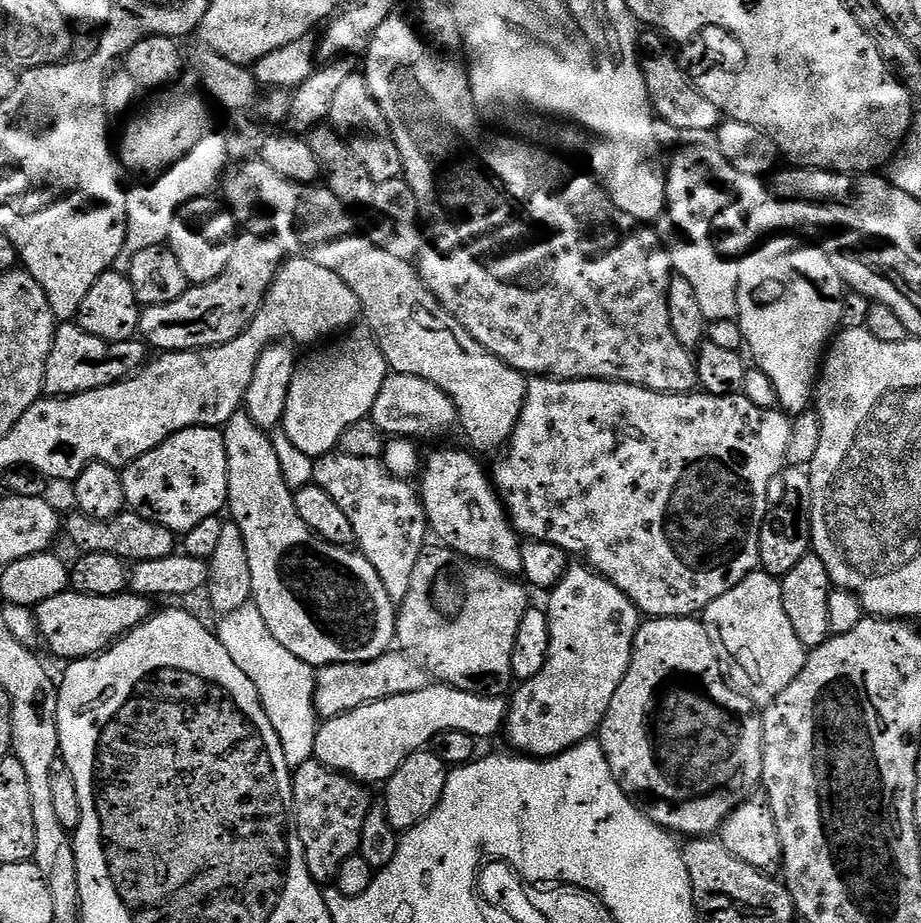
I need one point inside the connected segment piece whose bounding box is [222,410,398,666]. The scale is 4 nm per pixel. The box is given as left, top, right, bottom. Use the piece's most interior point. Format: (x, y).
(326, 604)

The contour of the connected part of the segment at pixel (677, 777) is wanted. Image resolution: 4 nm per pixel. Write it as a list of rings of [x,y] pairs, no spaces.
[[[661,616],[648,618],[641,623],[636,631],[632,643],[632,657],[630,666],[626,670],[626,678],[618,686],[614,694],[614,702],[610,702],[610,710],[606,710],[606,718],[600,723],[598,739],[602,750],[606,754],[606,762],[610,762],[610,770],[622,786],[622,790],[634,801],[646,815],[661,828],[669,833],[685,832],[688,838],[704,838],[709,834],[719,833],[724,819],[734,811],[743,800],[757,791],[761,783],[762,758],[764,757],[764,718],[758,711],[757,705],[752,703],[749,696],[745,696],[738,688],[732,687],[721,664],[714,642],[699,619],[687,616]]]

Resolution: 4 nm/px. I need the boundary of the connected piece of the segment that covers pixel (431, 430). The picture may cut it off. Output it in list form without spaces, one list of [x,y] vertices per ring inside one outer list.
[[[392,372],[382,382],[382,390],[378,390],[378,398],[374,398],[371,420],[378,430],[384,432],[385,437],[399,438],[402,440],[411,440],[421,442],[427,436],[440,436],[443,432],[448,432],[451,428],[457,427],[456,407],[454,402],[434,382],[426,382],[426,378],[414,378],[414,374],[398,374]]]

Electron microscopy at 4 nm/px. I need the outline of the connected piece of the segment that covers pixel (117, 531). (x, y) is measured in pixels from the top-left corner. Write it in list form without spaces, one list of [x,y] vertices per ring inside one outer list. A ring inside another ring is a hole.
[[[125,510],[119,516],[107,522],[91,520],[88,516],[73,514],[66,520],[66,536],[72,539],[72,544],[80,548],[81,553],[93,552],[94,554],[114,554],[125,562],[154,562],[154,558],[166,558],[173,555],[178,548],[177,533],[171,532],[153,520],[147,520],[131,510]]]

